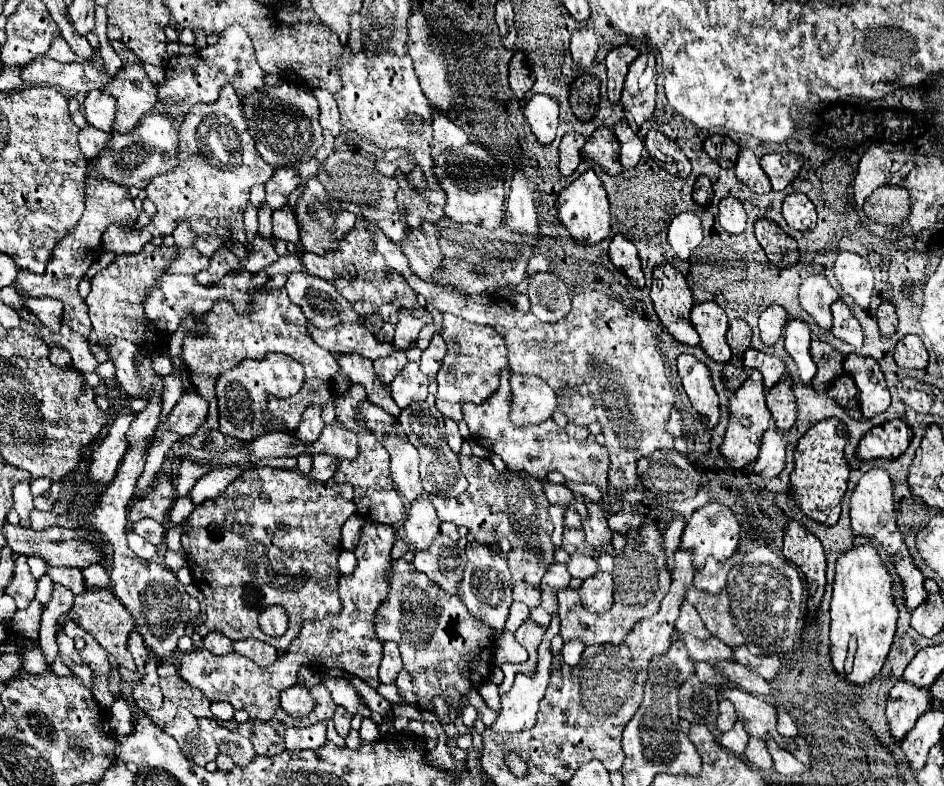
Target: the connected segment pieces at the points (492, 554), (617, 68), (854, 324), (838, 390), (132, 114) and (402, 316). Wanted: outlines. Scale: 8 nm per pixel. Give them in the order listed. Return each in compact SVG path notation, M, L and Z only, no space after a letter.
M479 542L467 544L467 566L463 572L463 580L459 586L459 598L463 598L465 606L471 610L479 622L491 626L491 628L503 628L509 608L513 604L511 600L511 572L507 566L507 560L491 546L483 546Z
M617 46L607 54L607 78L609 78L609 100L619 102L625 74L629 64L639 56L633 46Z
M837 300L831 306L831 312L833 312L833 334L853 344L855 348L861 348L863 346L863 328L859 320L853 316L853 312L849 310L849 306L843 300Z
M847 374L839 376L835 380L835 384L831 384L831 390L827 390L827 394L831 394L835 400L841 402L841 406L857 420L863 418L861 410L859 410L859 400L857 400L857 386L853 382L853 378L849 378Z
M141 64L123 66L113 82L105 86L105 92L113 92L117 100L117 120L113 130L119 134L129 134L139 126L143 114L155 108L157 88L143 72Z
M399 308L397 318L399 318L399 322L395 326L393 342L397 348L409 348L417 340L417 334L425 324L421 320L417 320L413 316L413 310L409 310L409 308Z

